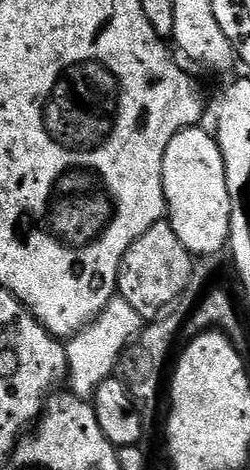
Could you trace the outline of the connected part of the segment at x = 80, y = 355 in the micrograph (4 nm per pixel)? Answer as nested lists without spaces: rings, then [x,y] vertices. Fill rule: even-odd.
[[[114,297],[103,309],[103,313],[99,313],[78,335],[72,336],[65,343],[69,365],[68,390],[81,399],[92,400],[102,381],[118,370],[122,353],[140,335],[142,326],[141,315],[135,313],[135,309],[125,299]]]

